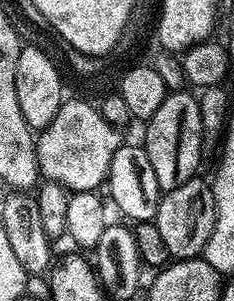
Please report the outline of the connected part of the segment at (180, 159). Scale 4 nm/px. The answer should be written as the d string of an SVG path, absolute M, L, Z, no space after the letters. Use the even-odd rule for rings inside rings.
M193 92L167 93L156 112L145 123L142 147L148 154L152 170L156 172L157 184L161 191L170 191L186 180L197 175L202 154L201 106L199 97Z

